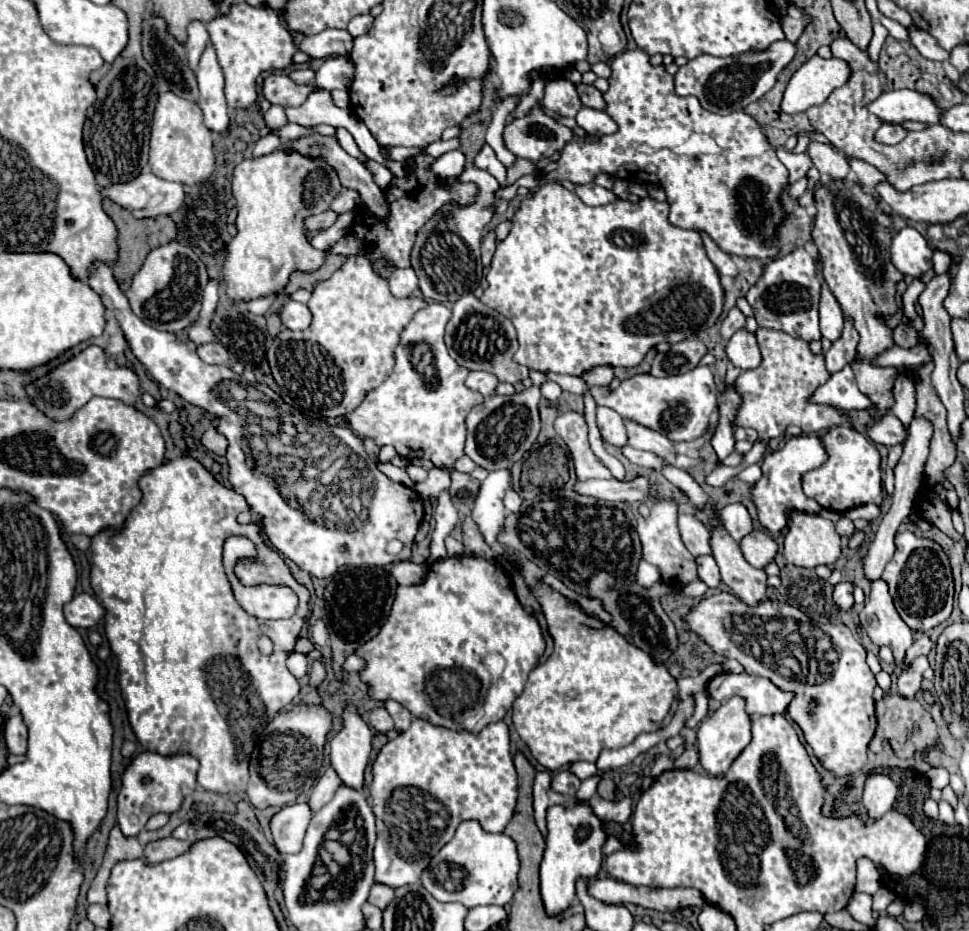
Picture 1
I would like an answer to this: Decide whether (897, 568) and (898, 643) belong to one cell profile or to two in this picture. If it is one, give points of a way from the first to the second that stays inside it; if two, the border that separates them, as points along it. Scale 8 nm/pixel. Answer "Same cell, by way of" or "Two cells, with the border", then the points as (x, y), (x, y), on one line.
Two cells, with the border (881, 578), (888, 584), (889, 594), (892, 597), (898, 615), (914, 633)

